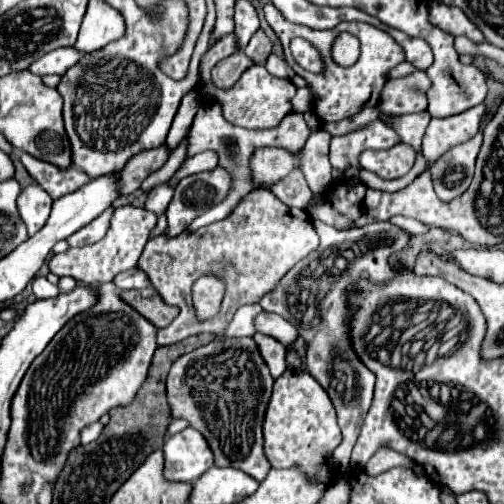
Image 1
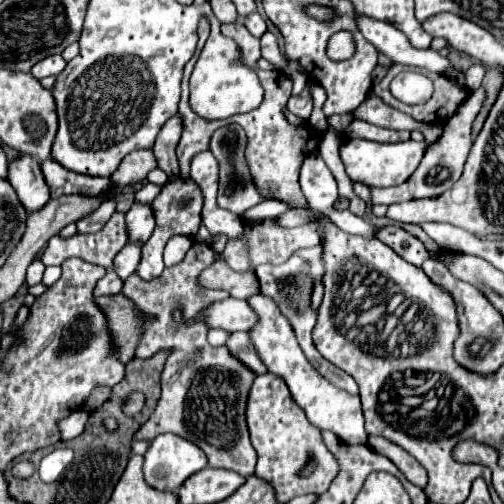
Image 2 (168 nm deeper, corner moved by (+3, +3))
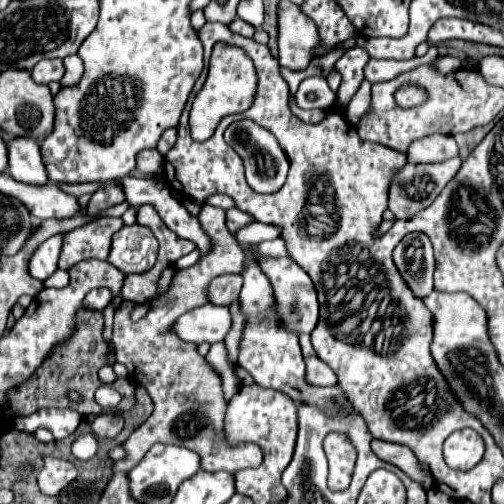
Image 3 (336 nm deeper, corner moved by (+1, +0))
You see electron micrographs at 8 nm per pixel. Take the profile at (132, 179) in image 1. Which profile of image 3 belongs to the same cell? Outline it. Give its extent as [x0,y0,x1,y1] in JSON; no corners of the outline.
[135,149,163,177]

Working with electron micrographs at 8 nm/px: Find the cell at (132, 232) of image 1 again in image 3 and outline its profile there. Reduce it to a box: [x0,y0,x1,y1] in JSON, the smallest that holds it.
[59,217,123,269]

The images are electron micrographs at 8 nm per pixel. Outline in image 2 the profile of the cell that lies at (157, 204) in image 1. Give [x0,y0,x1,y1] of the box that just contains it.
[127,204,155,244]

